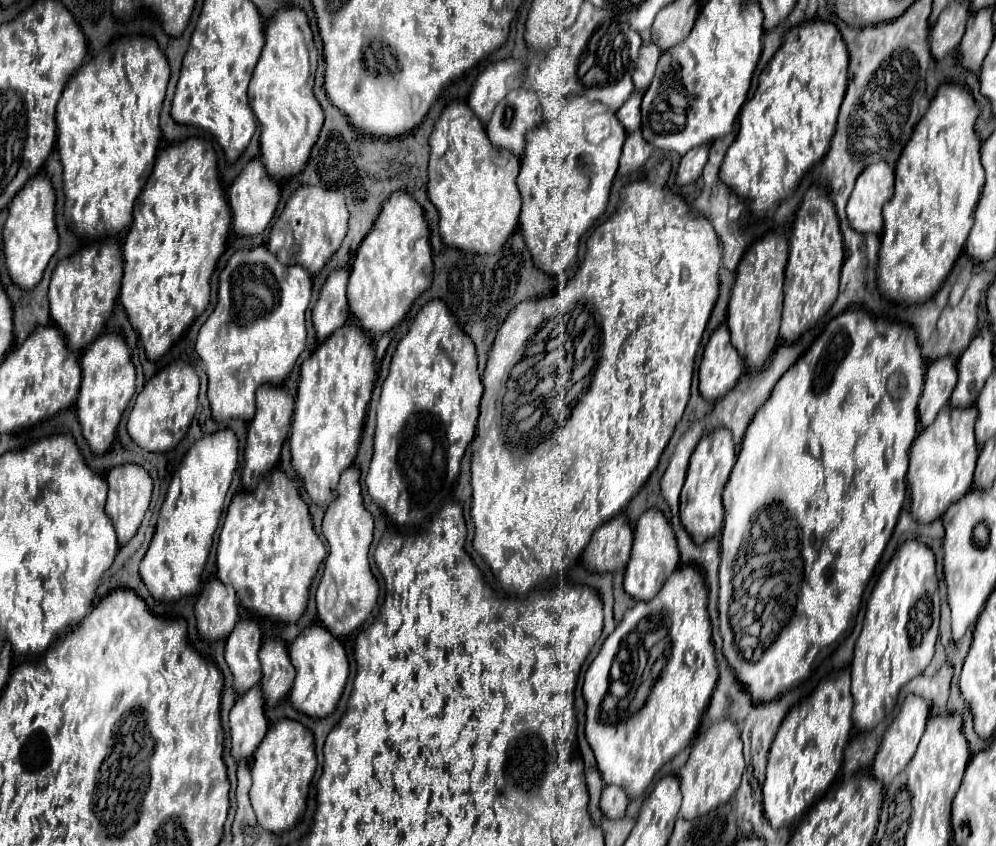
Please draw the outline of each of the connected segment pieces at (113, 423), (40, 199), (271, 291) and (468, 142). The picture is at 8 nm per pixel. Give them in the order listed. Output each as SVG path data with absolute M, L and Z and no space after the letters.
M102 333L94 343L90 343L90 347L86 347L80 359L80 367L82 367L82 387L76 401L78 421L92 453L104 455L114 443L116 427L136 389L134 387L136 371L130 359L130 349L126 347L122 335Z
M36 175L36 179L30 179L12 199L8 219L4 223L2 245L10 279L22 289L34 289L42 279L50 257L58 249L58 233L54 227L54 193L46 175Z
M266 247L256 249L242 249L236 251L224 271L220 273L220 289L218 289L218 303L206 323L200 327L196 339L196 353L200 355L206 375L208 375L208 401L210 413L214 421L228 421L228 419L242 419L252 421L254 417L254 391L260 385L282 385L284 379L292 373L300 353L306 345L306 327L304 327L304 313L308 309L312 297L312 279L308 271L302 267L286 267L282 265L274 253Z
M462 101L450 103L440 119L434 125L434 131L430 135L430 167L428 167L428 199L438 209L440 221L438 231L446 245L456 247L466 253L476 255L494 255L502 249L506 239L514 233L518 227L518 213L520 213L520 191L516 187L516 177L520 171L520 159L516 155L510 155L508 151L498 151L486 131L482 121L470 111L470 107Z

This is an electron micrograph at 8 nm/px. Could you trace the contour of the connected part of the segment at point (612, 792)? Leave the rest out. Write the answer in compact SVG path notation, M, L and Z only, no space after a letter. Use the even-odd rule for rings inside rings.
M616 785L604 787L602 799L600 799L600 811L606 817L610 817L610 819L624 817L626 805L628 805L628 797L626 797L626 793L620 787L616 787Z

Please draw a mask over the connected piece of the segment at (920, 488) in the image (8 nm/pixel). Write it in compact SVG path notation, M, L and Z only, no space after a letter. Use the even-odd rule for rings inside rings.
M946 405L938 419L912 443L908 469L908 483L912 491L910 511L918 523L932 523L942 517L952 503L972 489L972 475L978 459L978 445L974 441L976 417L978 413L974 407L952 409Z

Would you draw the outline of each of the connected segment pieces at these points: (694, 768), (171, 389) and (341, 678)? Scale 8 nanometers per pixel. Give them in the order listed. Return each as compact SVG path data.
M730 719L716 721L714 725L708 727L708 731L704 735L698 733L686 765L678 773L680 789L684 795L680 815L684 819L696 819L696 817L706 815L708 811L716 809L718 805L728 803L740 785L744 767L746 765L744 765L744 755L742 755L740 729Z
M174 361L164 367L156 377L146 381L142 393L136 397L134 407L128 415L128 433L132 441L152 453L164 453L174 449L180 439L188 433L192 417L198 407L198 373L190 363Z
M320 623L304 629L296 641L290 645L290 659L292 665L296 667L296 679L294 685L290 689L290 705L312 717L312 719L324 719L328 717L334 709L336 703L344 691L350 667L348 667L348 657L346 651L340 643L338 637L330 635L330 631L326 631L326 627L322 627Z

